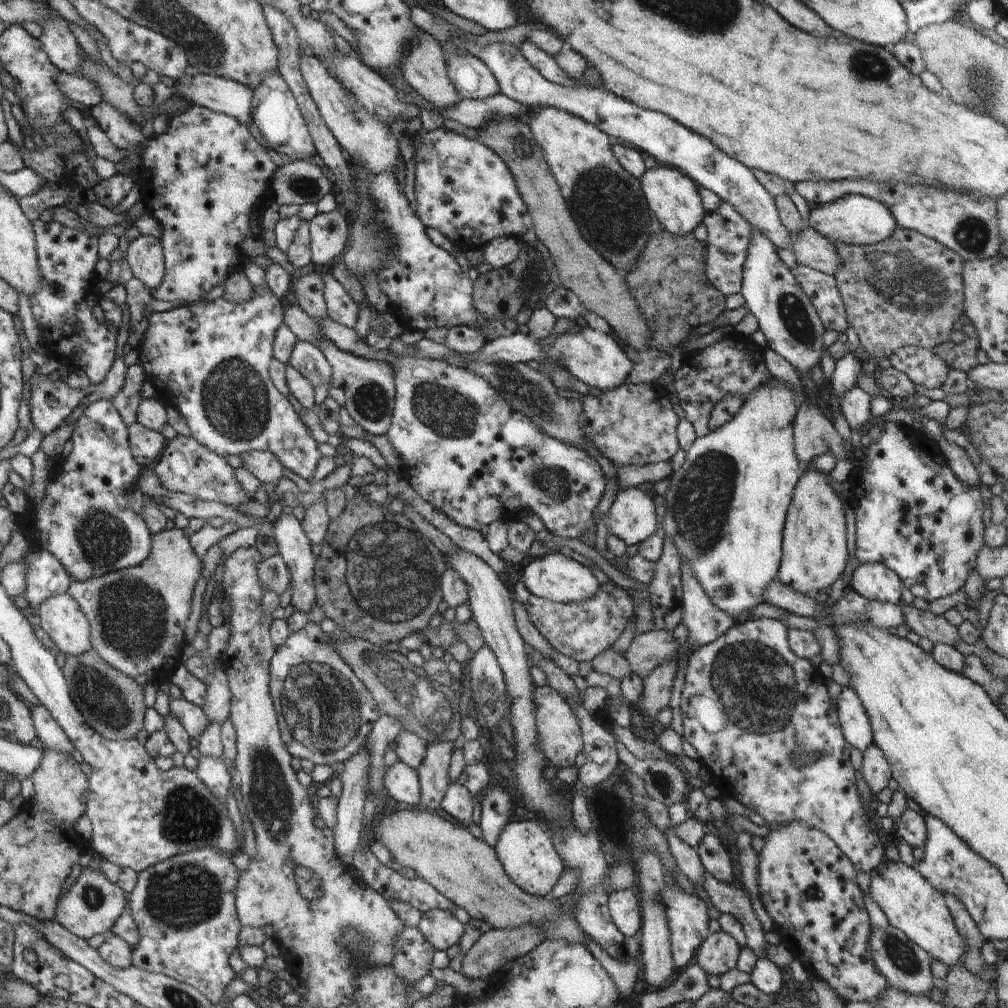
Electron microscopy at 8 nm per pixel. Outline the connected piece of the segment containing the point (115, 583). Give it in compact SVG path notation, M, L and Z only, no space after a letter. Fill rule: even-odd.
M178 528L164 529L159 533L151 535L151 553L140 564L123 568L117 571L112 571L102 575L101 577L92 577L87 581L80 582L71 580L71 585L68 587L67 593L79 604L82 612L89 620L91 628L91 643L93 649L114 668L127 674L131 679L134 679L141 687L146 686L148 683L157 684L169 683L173 670L182 664L181 654L182 650L186 646L186 640L184 635L184 628L186 628L186 620L192 612L192 596L200 590L201 578L202 578L202 560L198 558L194 549L191 547L189 538L186 531Z

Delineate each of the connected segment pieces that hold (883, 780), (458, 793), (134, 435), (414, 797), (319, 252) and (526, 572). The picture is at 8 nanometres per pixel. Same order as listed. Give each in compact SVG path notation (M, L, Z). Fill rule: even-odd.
M875 744L868 745L868 748L865 748L860 770L872 794L877 794L883 788L888 787L888 782L893 778L892 769L882 749Z
M450 783L440 807L448 818L467 828L472 822L472 797L466 786Z
M136 421L127 427L129 443L134 460L142 468L152 468L159 459L167 440L155 430L148 430Z
M402 761L389 766L383 776L383 786L389 792L388 796L395 798L409 807L420 804L421 786L418 773Z
M336 209L329 213L316 213L308 222L312 266L322 266L343 254L352 227L346 216Z
M560 552L530 558L519 567L519 571L522 582L532 595L555 603L577 603L579 600L590 598L601 585L589 568Z

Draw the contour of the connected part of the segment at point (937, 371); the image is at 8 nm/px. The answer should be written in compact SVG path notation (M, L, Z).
M900 347L889 360L914 384L926 388L941 388L949 371L949 366L932 349L922 347Z

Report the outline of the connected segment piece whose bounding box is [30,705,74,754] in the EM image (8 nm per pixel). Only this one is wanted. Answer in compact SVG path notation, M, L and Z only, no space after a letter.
M30 706L33 725L38 738L44 742L44 749L50 747L57 751L70 753L74 748L72 741L66 736L66 733L55 723L52 715L46 710L45 706Z

